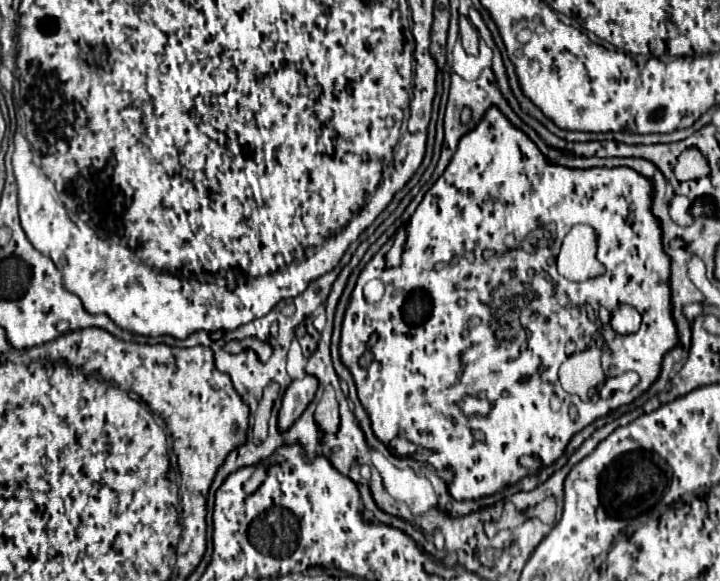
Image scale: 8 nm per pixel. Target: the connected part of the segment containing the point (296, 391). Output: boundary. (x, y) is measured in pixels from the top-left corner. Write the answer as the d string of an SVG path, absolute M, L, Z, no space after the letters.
M306 374L302 380L292 380L292 384L286 388L282 396L282 408L278 414L280 430L290 428L302 416L302 412L316 394L316 388L318 388L318 380L312 374Z

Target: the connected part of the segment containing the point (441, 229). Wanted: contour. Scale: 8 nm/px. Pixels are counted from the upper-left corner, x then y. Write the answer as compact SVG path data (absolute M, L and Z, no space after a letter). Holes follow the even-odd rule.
M490 108L482 122L460 140L448 168L426 192L420 206L408 220L406 228L410 228L410 248L404 244L402 264L396 268L386 268L386 254L393 244L393 240L389 240L360 272L348 310L344 314L340 356L354 376L358 398L362 400L362 406L372 420L374 434L384 444L404 436L408 442L418 446L418 452L412 458L424 460L434 468L454 466L456 476L448 484L448 492L456 500L476 500L496 494L504 486L518 482L528 474L528 470L533 473L541 469L542 464L550 466L562 456L566 444L576 432L592 424L596 418L608 414L610 410L631 403L638 394L648 390L648 386L658 378L664 354L678 344L678 332L670 316L670 258L662 248L662 232L658 220L650 212L650 200L652 182L632 168L570 170L564 166L548 164L536 144L522 130L514 128L506 116L498 112L498 108ZM500 208L506 208L506 212L510 212L510 220L522 228L522 240L528 238L538 226L552 224L554 236L550 244L538 246L533 242L536 252L532 254L520 246L502 248L504 244L494 244L494 254L488 260L478 256L490 250L490 236L494 236L494 232L486 232L486 212L500 212ZM576 224L588 224L598 230L598 258L602 262L606 258L606 274L580 284L567 280L556 270L556 256L564 232ZM426 248L430 248L430 256L446 256L446 252L450 252L452 258L426 260ZM458 252L462 252L462 256L474 256L474 260L454 258ZM372 278L380 278L386 286L386 292L380 302L372 304L370 320L370 304L364 300L362 290ZM506 291L508 296L512 292L510 302L504 300ZM560 294L568 296L566 306L560 306ZM430 300L438 304L438 316L434 316ZM588 304L594 310L600 306L614 310L618 304L632 304L640 314L648 314L646 328L640 326L638 334L622 338L612 332L604 332L608 350L608 354L604 354L604 368L612 370L612 374L620 374L620 370L626 368L640 376L640 382L630 392L616 390L608 398L602 398L599 389L600 398L580 400L578 396L566 394L558 382L558 368L566 356L564 344L574 340L578 348L590 348L594 342L594 332L586 332L590 326L586 312ZM472 316L481 318L481 323L470 327L468 322ZM372 338L374 344L368 346ZM458 340L470 340L470 344L466 344L466 348L458 348ZM368 352L372 352L372 360L366 366L366 362L360 362L360 358L364 358Z

